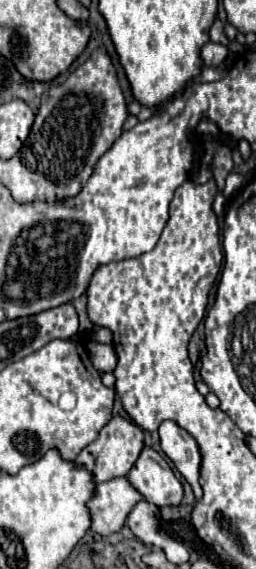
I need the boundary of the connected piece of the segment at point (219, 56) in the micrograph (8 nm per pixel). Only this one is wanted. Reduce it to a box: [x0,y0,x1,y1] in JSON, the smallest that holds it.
[200,42,228,66]

